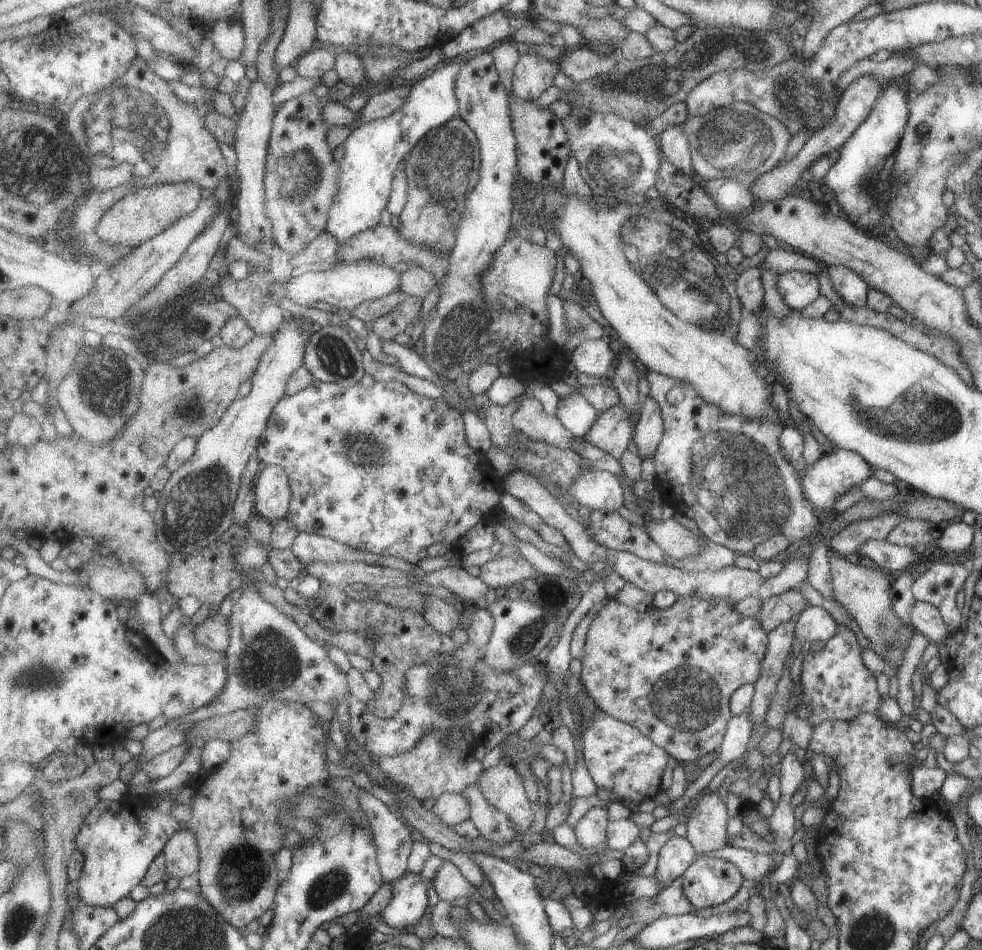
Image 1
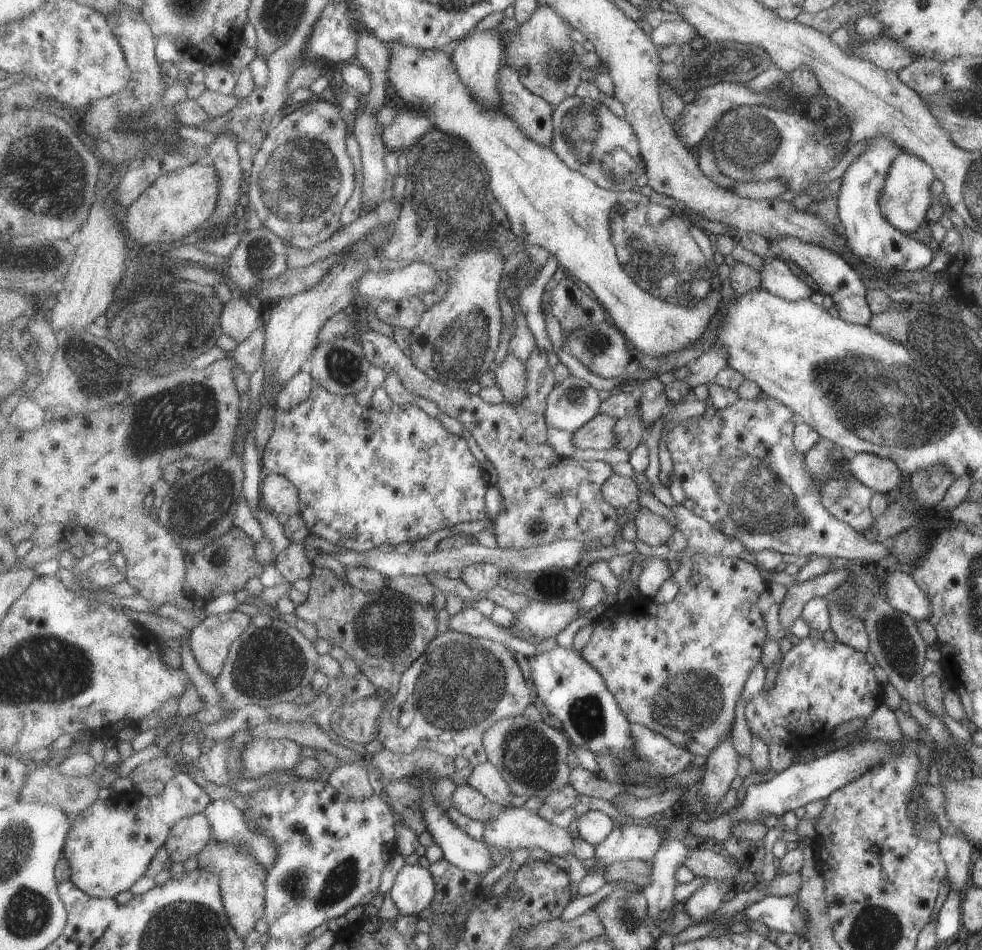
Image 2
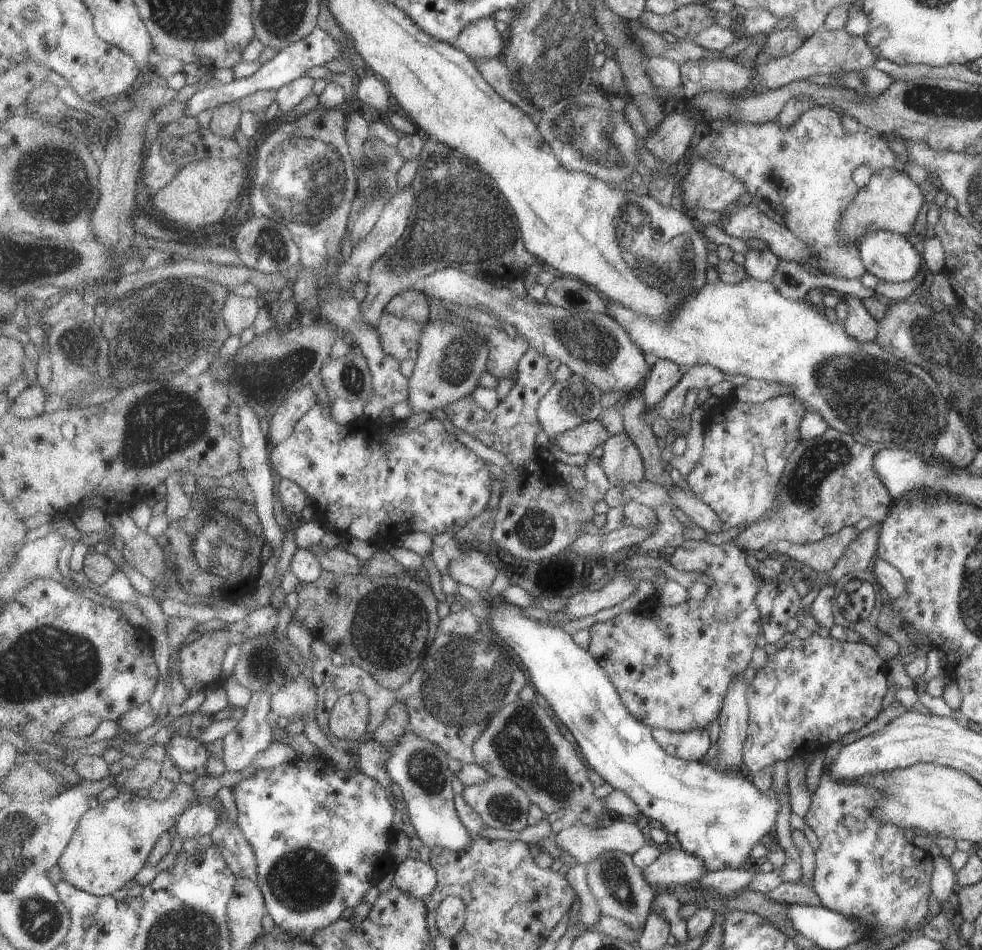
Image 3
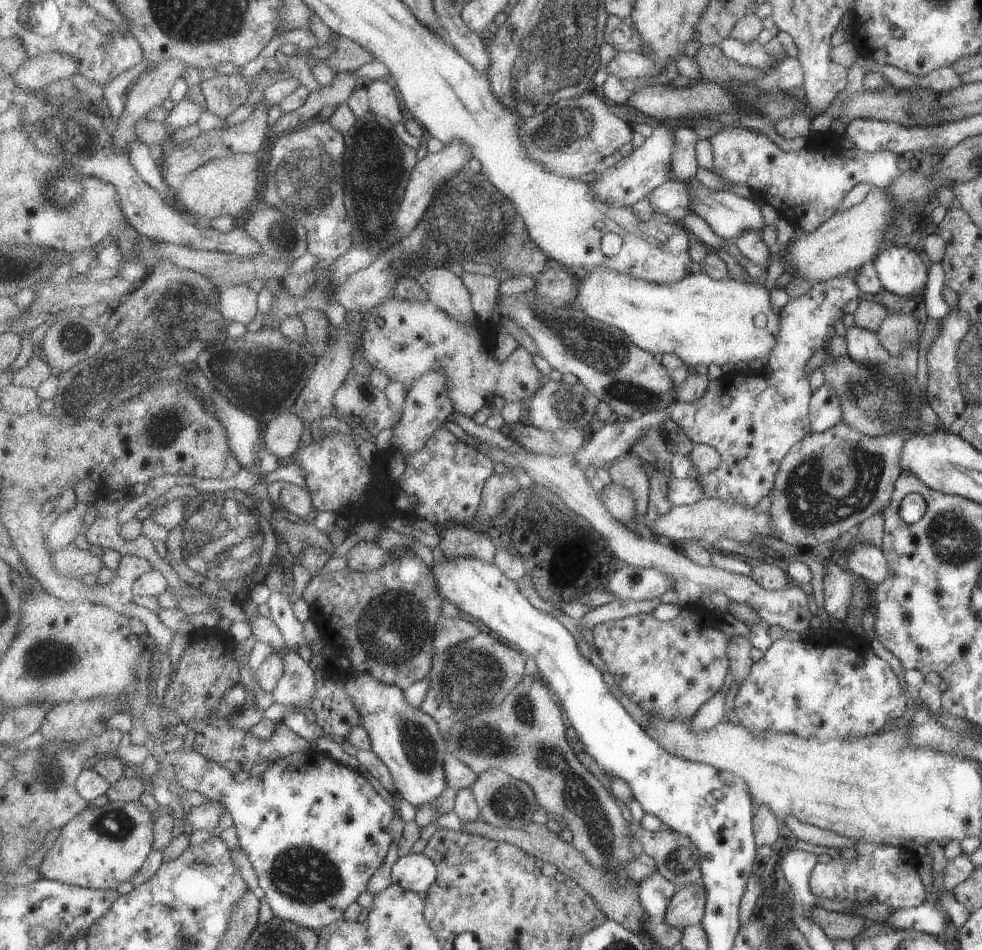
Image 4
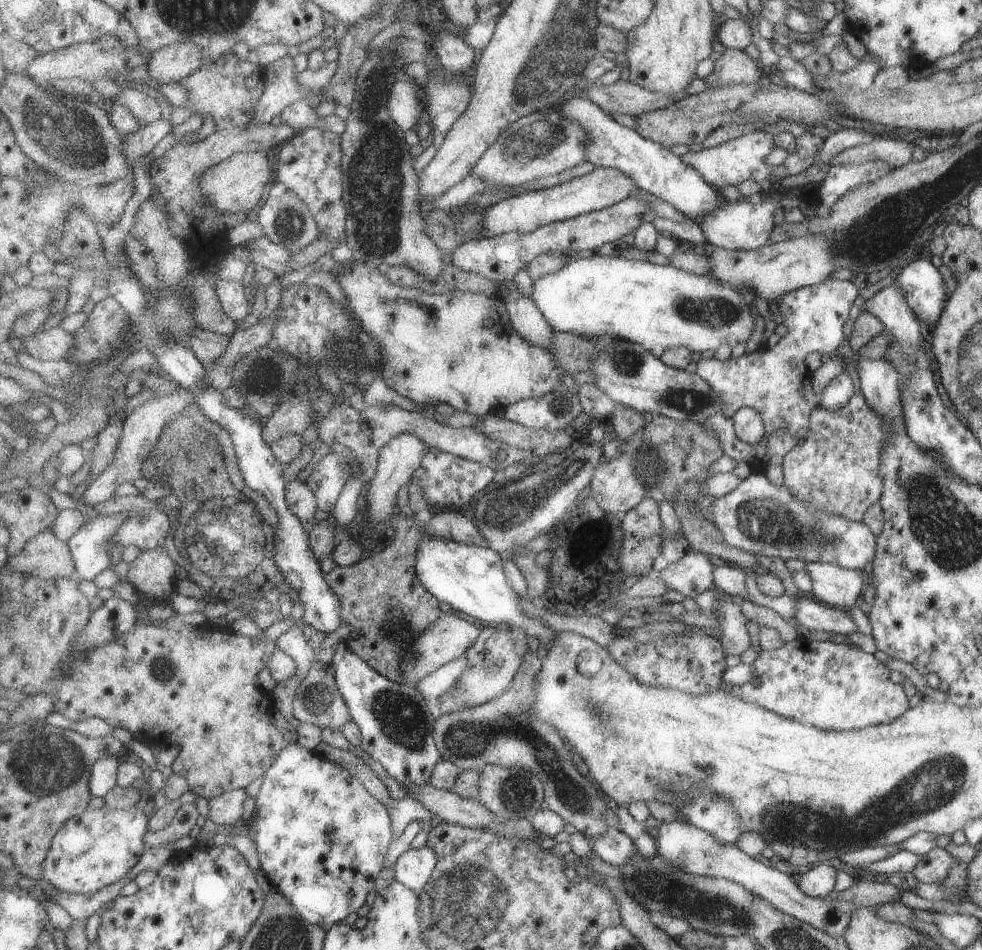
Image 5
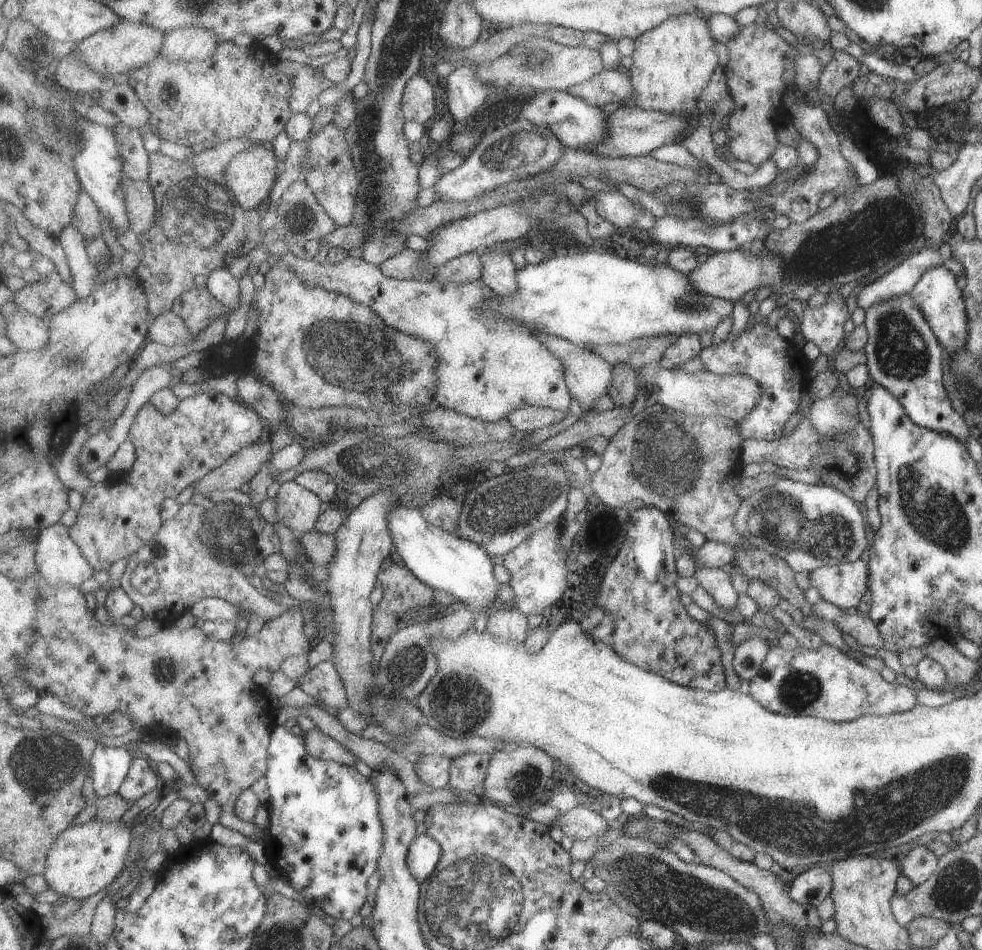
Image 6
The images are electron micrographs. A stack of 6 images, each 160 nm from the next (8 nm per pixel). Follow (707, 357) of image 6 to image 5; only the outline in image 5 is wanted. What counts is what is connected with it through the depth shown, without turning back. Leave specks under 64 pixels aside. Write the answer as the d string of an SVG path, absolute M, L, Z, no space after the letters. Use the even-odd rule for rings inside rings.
M826 279L821 283L810 285L801 289L793 290L791 293L782 296L781 312L783 315L783 324L788 329L788 334L782 337L779 342L769 348L762 345L755 348L753 351L748 351L739 357L729 357L724 361L720 361L715 357L706 359L704 356L699 363L699 372L721 396L723 408L716 416L710 417L704 424L709 429L716 429L723 446L723 451L726 455L736 459L737 462L742 460L747 461L752 470L764 471L769 464L769 458L766 455L766 445L768 437L774 430L778 428L786 428L792 434L795 434L798 439L802 439L809 427L811 410L818 404L818 396L812 390L812 374L806 366L806 356L810 352L819 352L822 354L829 354L831 356L845 353L846 338L844 337L844 323L849 319L848 312L858 294L859 288L852 280L839 281L838 279ZM744 407L753 408L761 414L763 420L763 437L756 445L745 443L741 440L734 431L734 414L738 413Z

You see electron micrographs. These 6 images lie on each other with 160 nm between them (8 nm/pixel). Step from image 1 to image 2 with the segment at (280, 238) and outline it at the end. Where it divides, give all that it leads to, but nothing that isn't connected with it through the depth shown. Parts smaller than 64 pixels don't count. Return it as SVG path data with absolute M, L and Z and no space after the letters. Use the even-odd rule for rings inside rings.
M315 97L278 120L255 151L254 163L249 166L246 195L257 219L284 237L291 246L312 250L342 229L342 212L358 188L356 166L348 152L348 134L350 130L341 106L324 97Z

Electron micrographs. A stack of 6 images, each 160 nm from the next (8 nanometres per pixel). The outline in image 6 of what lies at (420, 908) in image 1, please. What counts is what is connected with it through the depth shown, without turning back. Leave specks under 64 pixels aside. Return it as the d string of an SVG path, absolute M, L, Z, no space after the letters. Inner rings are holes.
M429 832L420 835L412 845L408 857L415 877L422 883L429 882L435 875L444 856L443 844Z

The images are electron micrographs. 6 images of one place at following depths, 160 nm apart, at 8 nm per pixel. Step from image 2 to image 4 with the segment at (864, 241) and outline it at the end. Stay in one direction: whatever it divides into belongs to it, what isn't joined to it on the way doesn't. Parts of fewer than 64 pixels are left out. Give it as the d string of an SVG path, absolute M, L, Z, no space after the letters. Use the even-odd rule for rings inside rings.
M892 245L881 248L879 255L872 260L884 290L913 297L920 304L926 286L926 266L918 253L907 246Z

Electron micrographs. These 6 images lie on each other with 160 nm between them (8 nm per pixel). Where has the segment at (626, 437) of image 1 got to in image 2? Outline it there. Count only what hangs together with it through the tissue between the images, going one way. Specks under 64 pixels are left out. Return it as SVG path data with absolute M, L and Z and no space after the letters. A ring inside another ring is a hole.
M601 412L573 434L573 445L582 450L615 448L619 441L618 423L617 418Z

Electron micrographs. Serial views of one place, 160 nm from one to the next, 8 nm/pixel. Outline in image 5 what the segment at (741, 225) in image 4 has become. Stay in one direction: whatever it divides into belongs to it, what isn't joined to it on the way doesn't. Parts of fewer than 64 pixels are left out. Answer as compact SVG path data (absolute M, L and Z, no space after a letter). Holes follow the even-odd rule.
M577 95L565 100L556 110L569 119L582 123L589 132L587 142L586 161L592 162L597 167L614 167L623 170L631 176L642 189L653 193L671 203L690 220L694 217L705 217L718 207L723 207L724 202L718 198L720 192L716 186L711 185L704 175L694 167L684 162L665 144L648 140L636 129L628 128L616 122L609 112L586 96Z

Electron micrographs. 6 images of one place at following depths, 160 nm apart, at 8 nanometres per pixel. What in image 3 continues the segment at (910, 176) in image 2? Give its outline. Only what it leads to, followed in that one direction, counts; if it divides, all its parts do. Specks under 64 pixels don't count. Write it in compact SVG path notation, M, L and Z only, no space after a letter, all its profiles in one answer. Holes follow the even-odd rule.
M880 168L874 170L870 181L860 188L852 204L842 214L838 224L838 232L842 238L848 238L856 243L864 234L882 230L895 234L909 234L917 220L924 202L924 194L919 184L916 184L906 170L898 168Z

